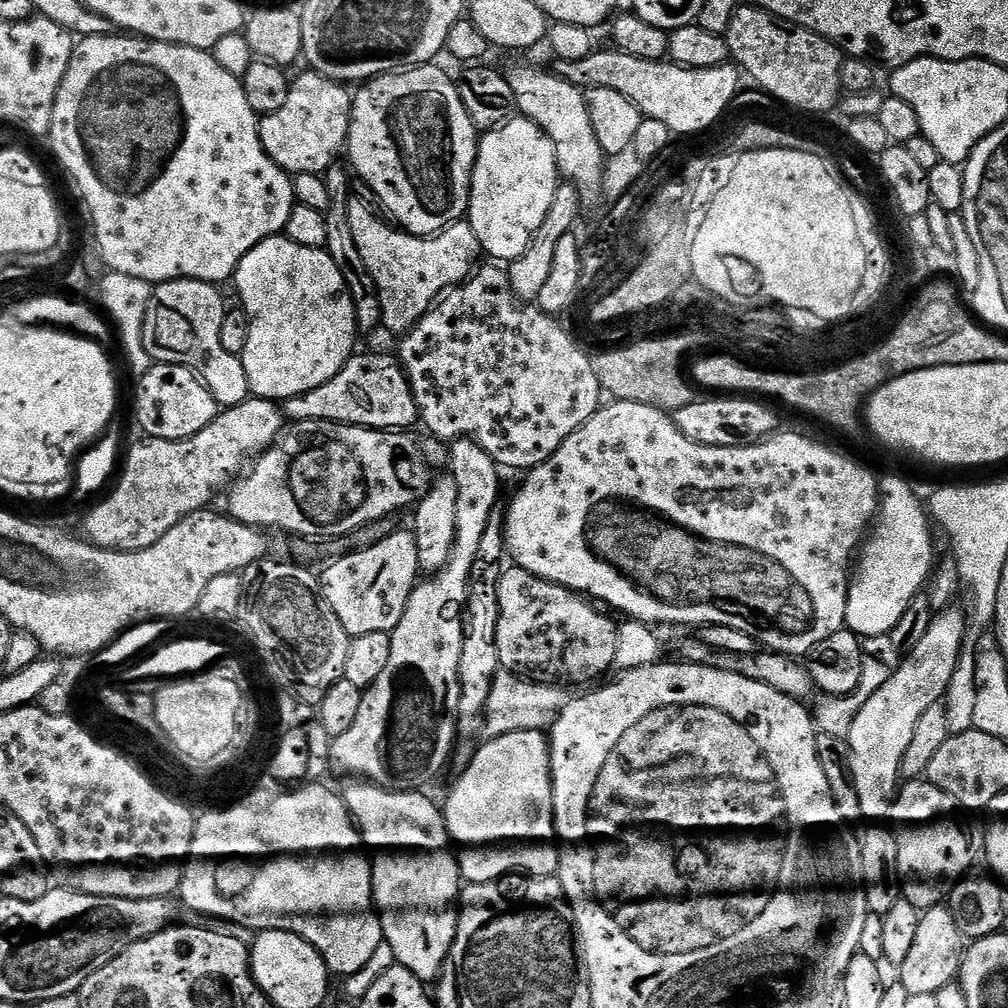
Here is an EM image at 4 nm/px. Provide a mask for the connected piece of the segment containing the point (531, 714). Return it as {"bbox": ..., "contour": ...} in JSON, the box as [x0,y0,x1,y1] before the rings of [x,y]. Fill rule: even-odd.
{"bbox":[482,670,570,738],"contour":[[[500,670],[493,678],[493,688],[483,711],[482,723],[484,722],[485,732],[483,735],[491,738],[518,730],[543,729],[568,705],[570,699],[568,692],[567,687],[559,684],[537,682],[531,678],[518,676],[514,672]]]}

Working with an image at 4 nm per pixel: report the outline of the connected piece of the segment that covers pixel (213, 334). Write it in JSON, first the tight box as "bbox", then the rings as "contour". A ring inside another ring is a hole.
{"bbox":[144,280,250,409],"contour":[[[172,280],[168,284],[153,287],[152,297],[144,319],[144,348],[149,357],[157,364],[177,364],[186,366],[194,372],[199,380],[207,386],[210,394],[214,394],[217,405],[221,409],[238,406],[250,396],[250,382],[246,378],[246,366],[243,359],[234,354],[226,354],[222,347],[222,318],[226,311],[226,303],[220,297],[221,289],[214,284],[201,280]]]}

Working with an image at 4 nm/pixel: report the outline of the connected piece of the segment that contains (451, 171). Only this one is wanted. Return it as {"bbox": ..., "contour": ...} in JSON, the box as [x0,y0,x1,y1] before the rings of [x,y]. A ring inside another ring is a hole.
{"bbox":[346,66,478,236],"contour":[[[421,66],[419,68],[410,68],[398,72],[387,72],[385,76],[376,76],[374,79],[367,81],[355,93],[352,102],[352,121],[348,127],[348,142],[346,145],[346,156],[352,159],[351,167],[355,175],[369,183],[370,187],[380,199],[380,207],[384,212],[388,211],[393,216],[391,219],[403,231],[410,232],[414,236],[435,236],[437,232],[443,232],[450,225],[465,219],[468,211],[468,195],[472,189],[472,171],[476,161],[476,146],[478,143],[478,129],[470,118],[462,98],[458,94],[453,77],[447,76],[442,69],[437,66]]]}

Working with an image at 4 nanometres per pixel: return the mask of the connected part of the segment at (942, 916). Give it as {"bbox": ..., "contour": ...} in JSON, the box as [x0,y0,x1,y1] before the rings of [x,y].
{"bbox":[898,906,966,995],"contour":[[[947,906],[925,908],[920,913],[910,954],[906,954],[906,962],[898,966],[898,982],[906,986],[911,995],[935,995],[942,990],[942,986],[953,983],[959,977],[965,951],[966,938],[958,930],[958,922],[954,922],[952,911]]]}

